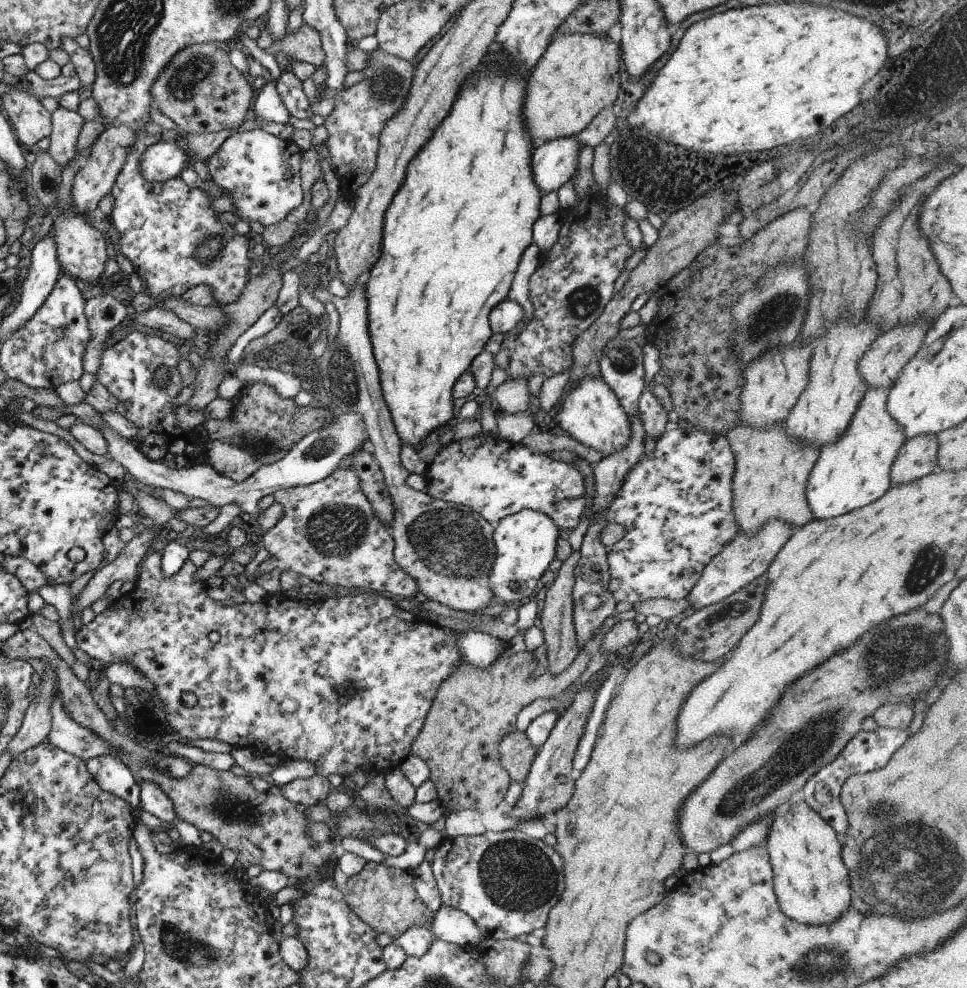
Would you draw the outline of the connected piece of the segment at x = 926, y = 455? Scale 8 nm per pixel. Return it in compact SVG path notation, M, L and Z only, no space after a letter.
M935 435L915 436L905 440L890 465L889 480L905 484L933 472L938 443Z

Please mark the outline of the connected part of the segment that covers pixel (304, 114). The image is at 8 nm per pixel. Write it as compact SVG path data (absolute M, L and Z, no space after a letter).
M281 72L275 89L289 116L297 119L310 118L310 104L303 95L301 82L291 72Z

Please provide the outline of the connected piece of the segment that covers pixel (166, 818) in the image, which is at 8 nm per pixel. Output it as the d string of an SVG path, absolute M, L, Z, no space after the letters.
M141 781L139 784L139 809L157 817L159 821L174 823L177 820L171 800L152 783Z

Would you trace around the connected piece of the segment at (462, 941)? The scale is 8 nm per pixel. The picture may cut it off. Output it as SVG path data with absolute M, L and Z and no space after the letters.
M440 906L431 917L429 930L438 939L457 947L475 948L485 938L472 921L455 908Z

